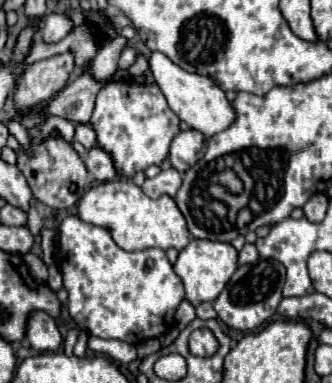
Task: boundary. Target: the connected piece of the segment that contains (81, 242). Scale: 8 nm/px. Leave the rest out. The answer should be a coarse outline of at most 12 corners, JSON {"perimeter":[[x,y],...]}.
{"perimeter":[[60,224],[68,312],[138,344],[174,326],[184,288],[162,248],[126,252]]}

